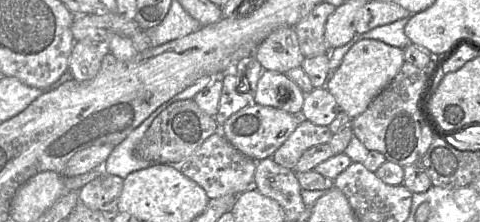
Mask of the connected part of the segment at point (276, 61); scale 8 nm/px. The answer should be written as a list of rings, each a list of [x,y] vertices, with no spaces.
[[[290,26],[279,27],[271,32],[256,48],[253,55],[263,70],[287,73],[301,66],[304,55],[300,51],[295,30]]]

